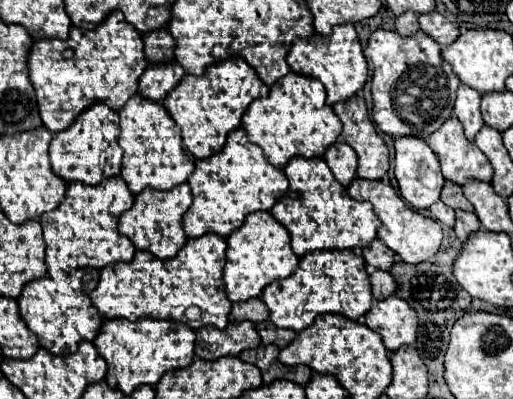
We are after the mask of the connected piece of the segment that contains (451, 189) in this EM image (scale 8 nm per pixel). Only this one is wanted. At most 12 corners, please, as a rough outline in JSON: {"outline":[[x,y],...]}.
{"outline":[[444,183],[440,199],[452,209],[474,211],[462,189]]}

